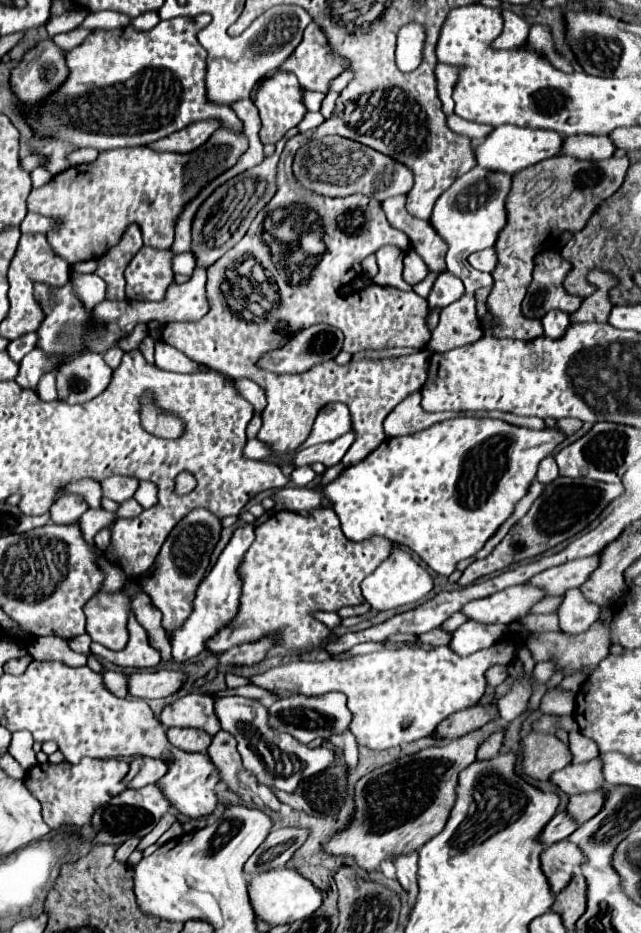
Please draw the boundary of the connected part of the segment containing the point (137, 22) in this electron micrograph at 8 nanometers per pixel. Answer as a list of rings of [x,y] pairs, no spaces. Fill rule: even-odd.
[[[150,12],[150,14],[140,14],[140,16],[134,18],[130,24],[132,24],[136,30],[150,30],[150,28],[154,28],[158,22],[160,22],[158,12]]]

